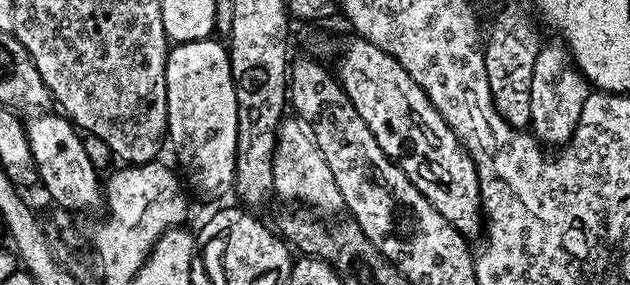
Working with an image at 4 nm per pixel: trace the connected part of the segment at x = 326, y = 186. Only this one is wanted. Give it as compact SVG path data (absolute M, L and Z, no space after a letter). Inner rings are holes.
M293 115L286 116L277 127L277 145L273 148L273 193L285 201L297 201L293 203L298 206L316 207L318 210L345 204L343 195L339 195L335 175L331 175L331 167L327 167L323 151L319 151L313 141L308 124Z

